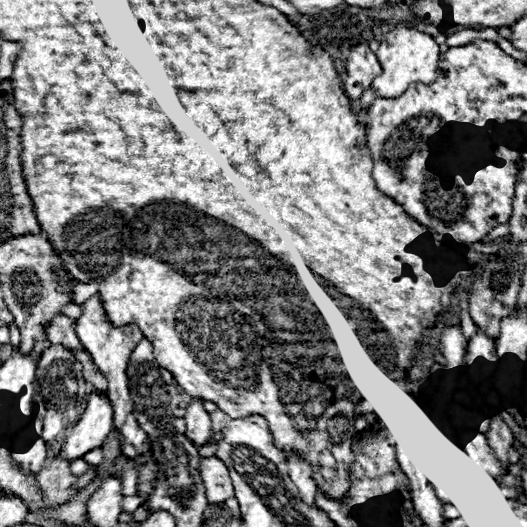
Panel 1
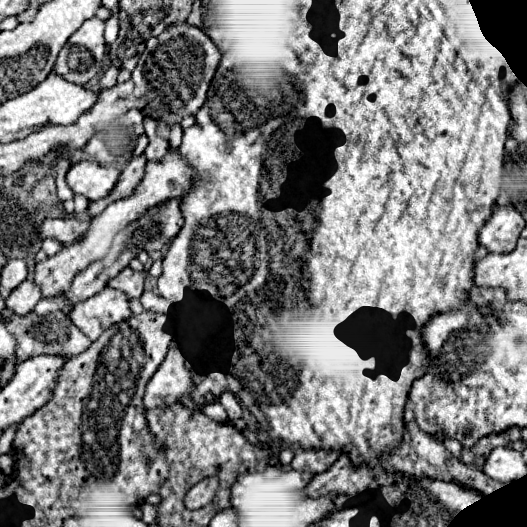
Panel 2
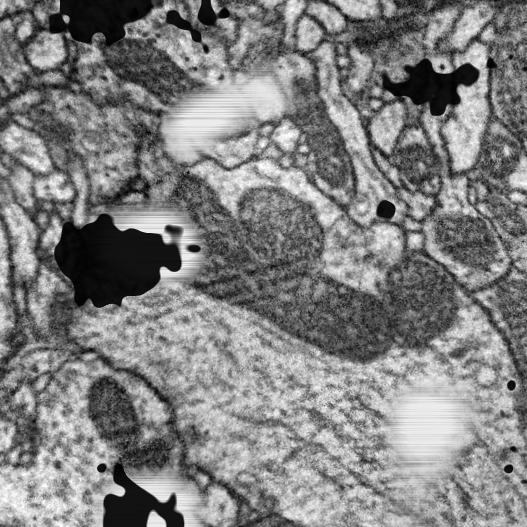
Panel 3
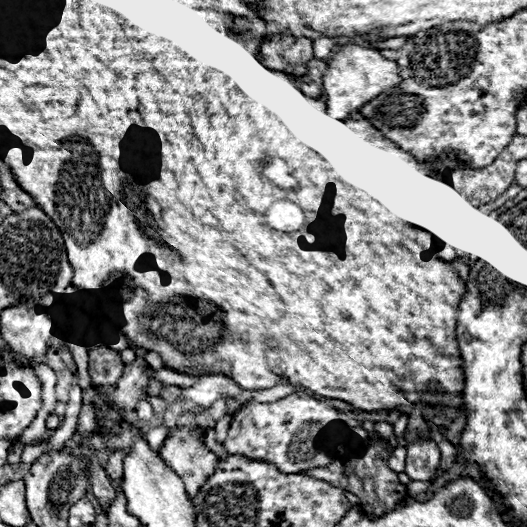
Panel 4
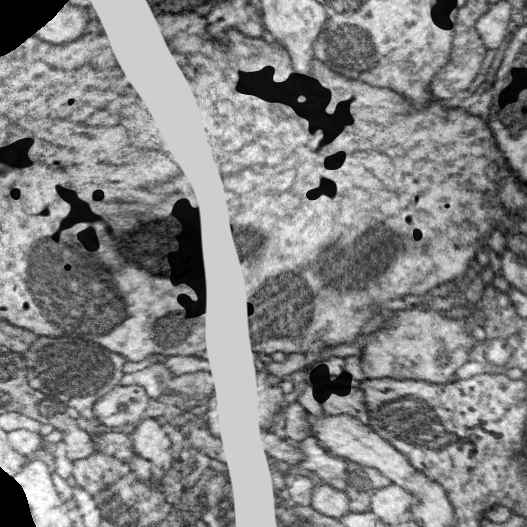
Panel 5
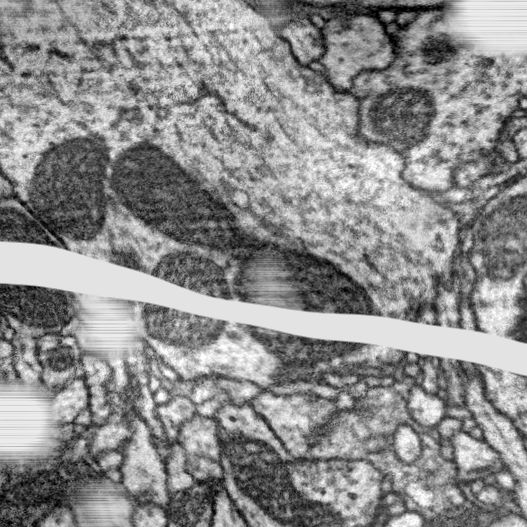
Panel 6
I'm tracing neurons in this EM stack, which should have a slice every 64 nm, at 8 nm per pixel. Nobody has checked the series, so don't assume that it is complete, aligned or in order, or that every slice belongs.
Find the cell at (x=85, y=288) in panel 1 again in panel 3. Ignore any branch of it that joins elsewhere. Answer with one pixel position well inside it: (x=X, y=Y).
(x=413, y=241)

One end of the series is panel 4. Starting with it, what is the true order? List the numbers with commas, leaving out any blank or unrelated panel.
4, 5, 6, 2, 3, 1

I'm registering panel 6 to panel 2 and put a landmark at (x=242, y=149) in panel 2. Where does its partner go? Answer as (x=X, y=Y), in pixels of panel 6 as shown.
(x=113, y=221)

